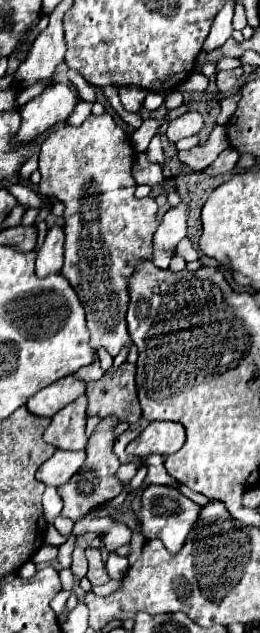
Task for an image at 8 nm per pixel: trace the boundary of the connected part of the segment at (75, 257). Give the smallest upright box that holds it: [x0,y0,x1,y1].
[39,112,157,356]

